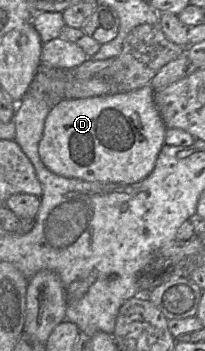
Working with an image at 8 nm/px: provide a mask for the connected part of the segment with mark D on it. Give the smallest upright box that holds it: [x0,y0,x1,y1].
[38,85,165,184]

